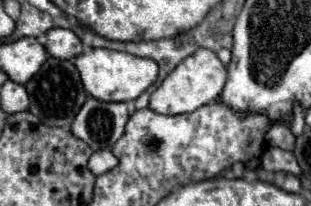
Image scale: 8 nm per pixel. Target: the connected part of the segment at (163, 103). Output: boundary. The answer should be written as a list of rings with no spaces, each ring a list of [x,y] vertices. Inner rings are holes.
[[[196,49],[152,93],[150,109],[162,115],[178,115],[178,113],[196,111],[198,107],[216,101],[216,97],[220,97],[224,89],[224,83],[226,83],[226,67],[220,63],[216,53],[208,49]]]

